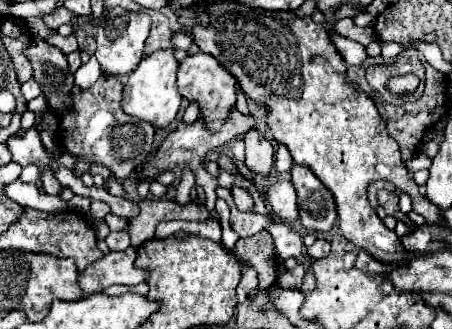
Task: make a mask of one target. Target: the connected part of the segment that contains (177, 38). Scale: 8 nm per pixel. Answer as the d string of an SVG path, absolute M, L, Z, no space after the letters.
M172 32L172 46L188 50L192 46L192 36L188 36L184 32Z

